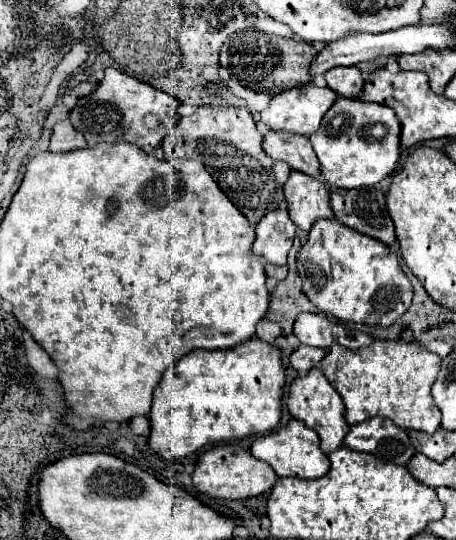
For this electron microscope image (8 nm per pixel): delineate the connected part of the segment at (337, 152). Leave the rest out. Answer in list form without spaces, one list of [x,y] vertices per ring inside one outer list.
[[[338,98],[322,118],[322,126],[310,136],[318,154],[322,176],[320,180],[336,188],[368,188],[392,176],[400,160],[400,120],[392,108],[368,104],[358,98]]]

